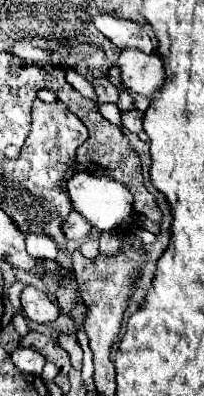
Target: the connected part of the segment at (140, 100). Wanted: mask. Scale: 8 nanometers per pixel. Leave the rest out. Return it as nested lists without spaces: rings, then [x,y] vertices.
[[[122,85],[119,88],[119,92],[121,91],[126,91],[128,94],[130,94],[130,96],[133,98],[135,102],[136,108],[138,108],[143,114],[145,113],[149,106],[149,99],[146,96],[134,92],[125,85]]]

